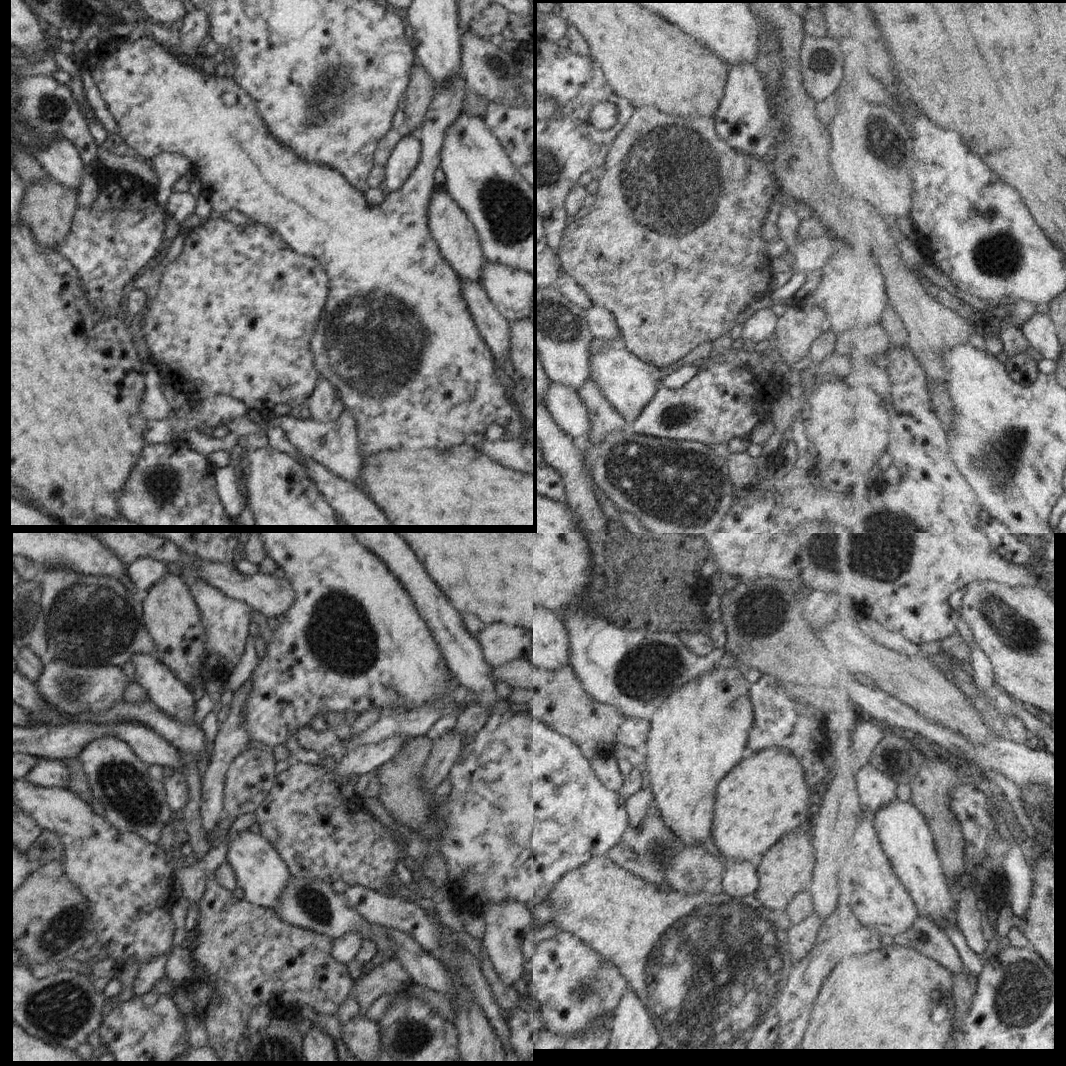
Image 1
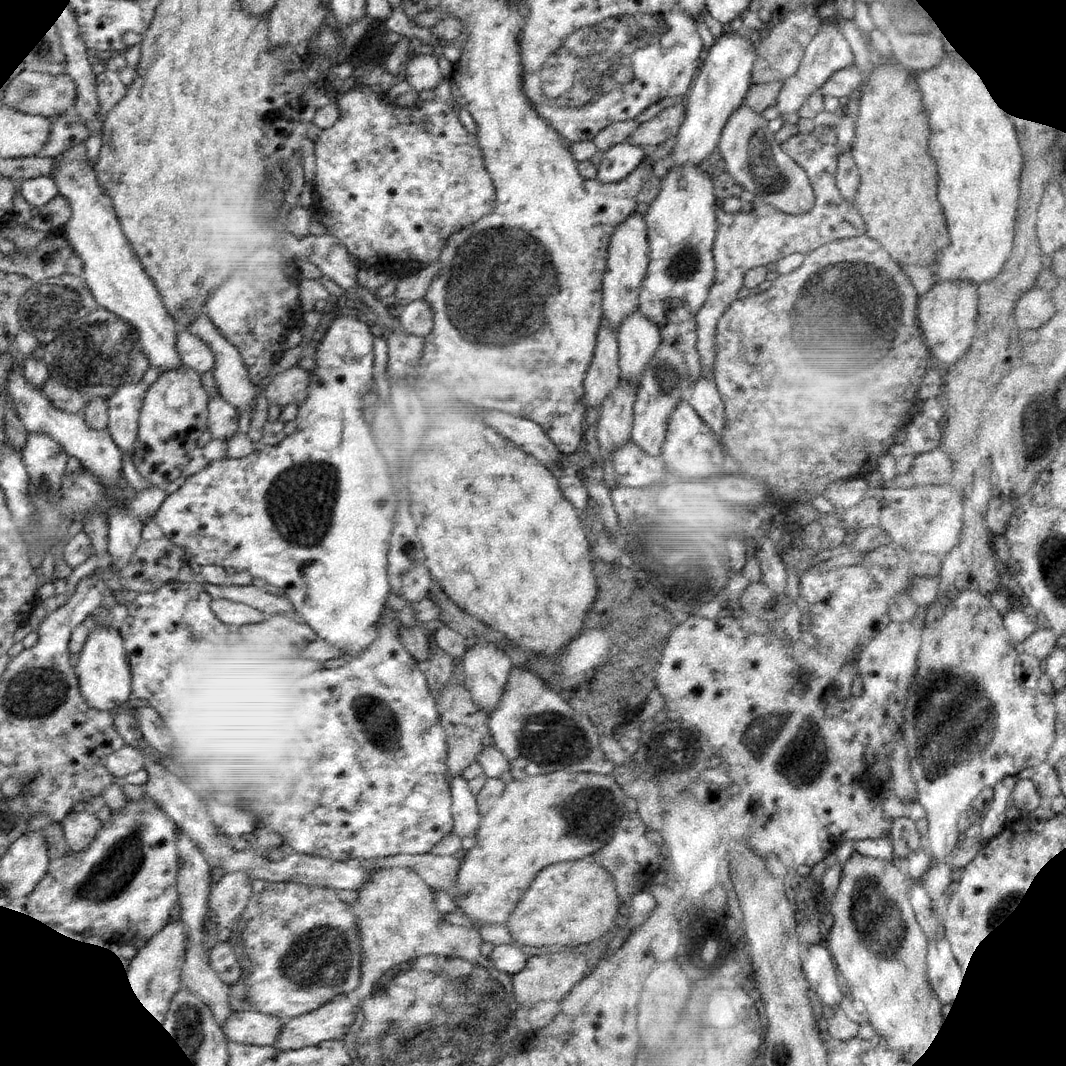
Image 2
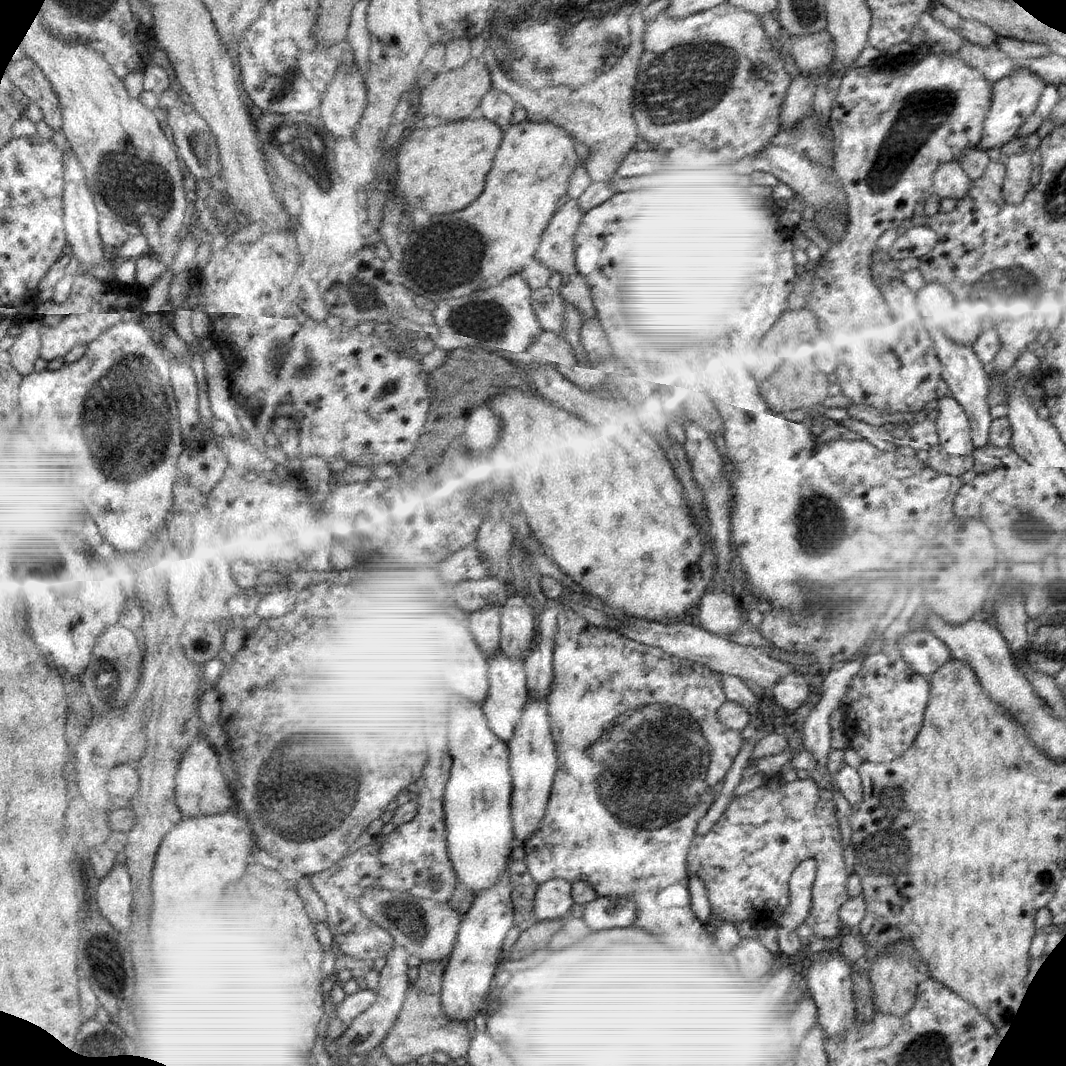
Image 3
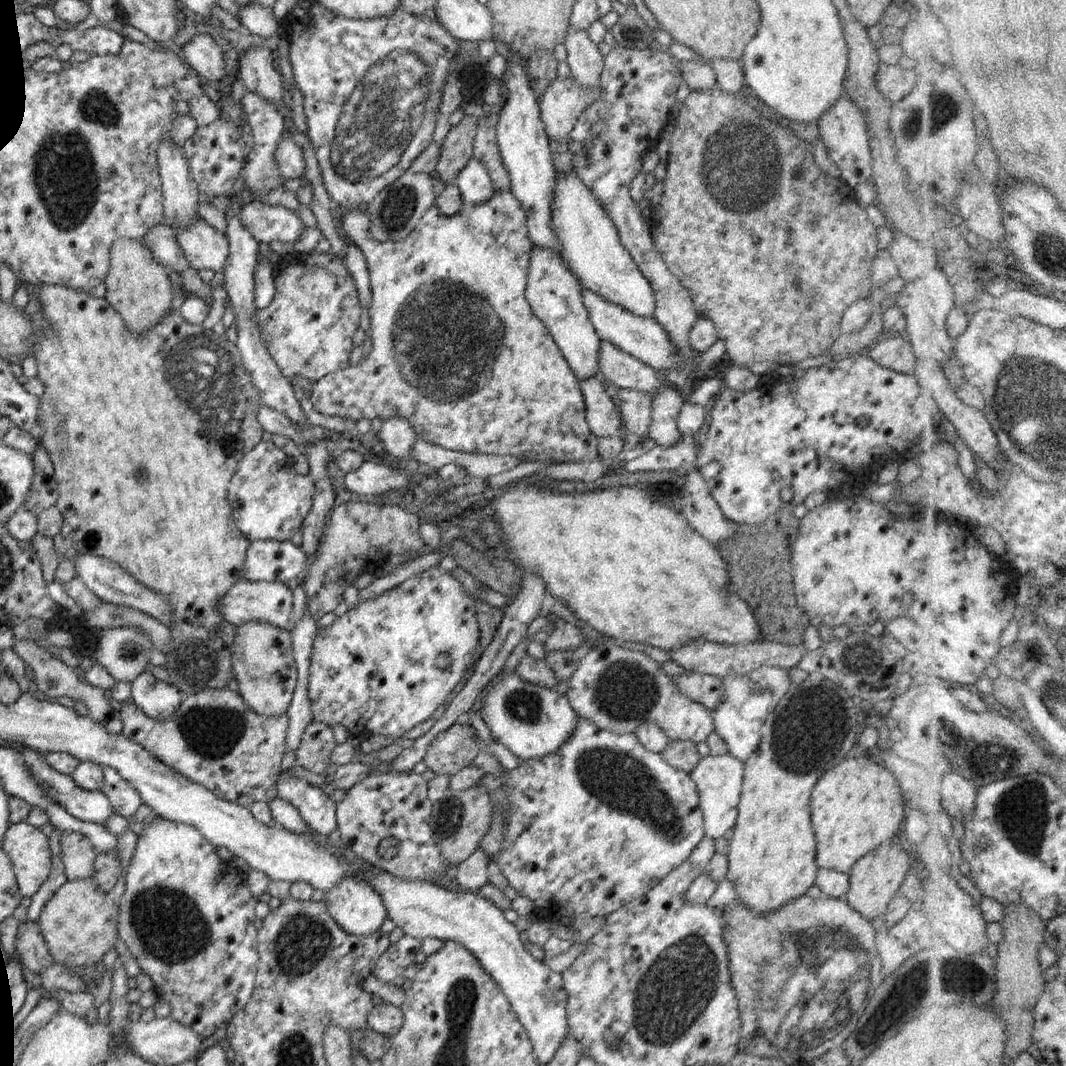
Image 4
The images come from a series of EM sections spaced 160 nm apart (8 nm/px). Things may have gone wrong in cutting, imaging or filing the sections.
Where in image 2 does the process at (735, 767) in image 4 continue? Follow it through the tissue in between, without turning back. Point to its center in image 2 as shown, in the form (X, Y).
(465, 812)

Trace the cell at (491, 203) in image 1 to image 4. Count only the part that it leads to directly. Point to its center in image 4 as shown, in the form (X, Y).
(589, 243)

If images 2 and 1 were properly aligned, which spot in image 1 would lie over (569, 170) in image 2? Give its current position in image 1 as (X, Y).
(367, 206)

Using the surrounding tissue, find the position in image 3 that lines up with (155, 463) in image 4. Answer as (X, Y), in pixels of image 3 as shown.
(961, 789)

